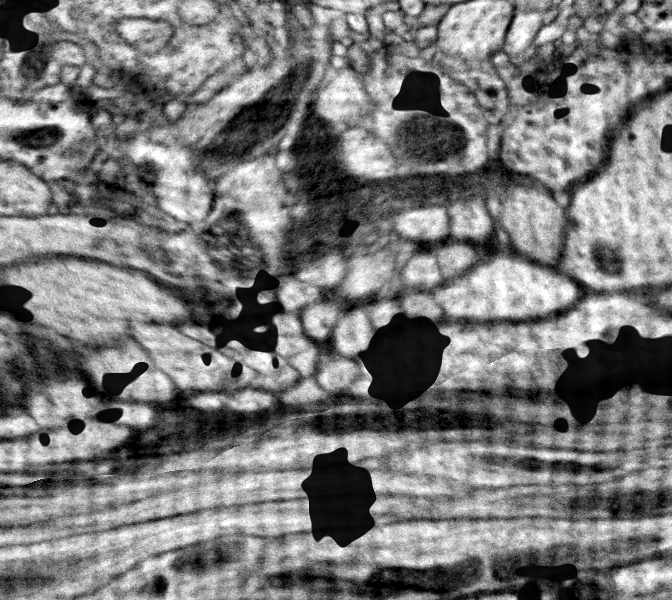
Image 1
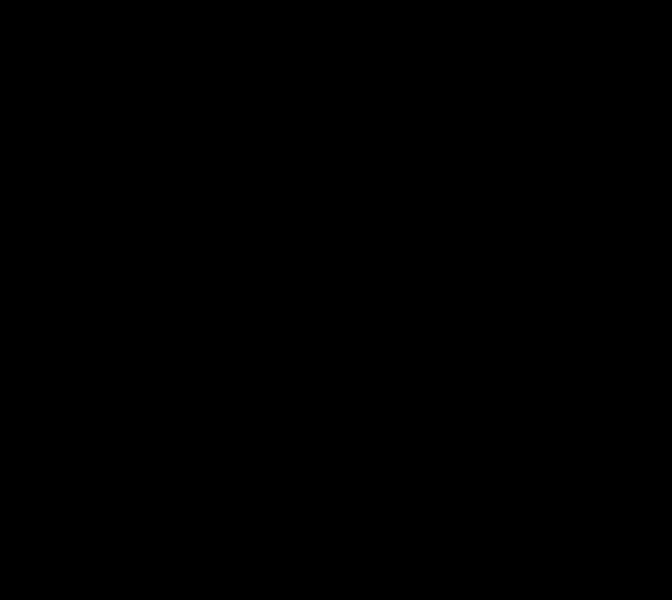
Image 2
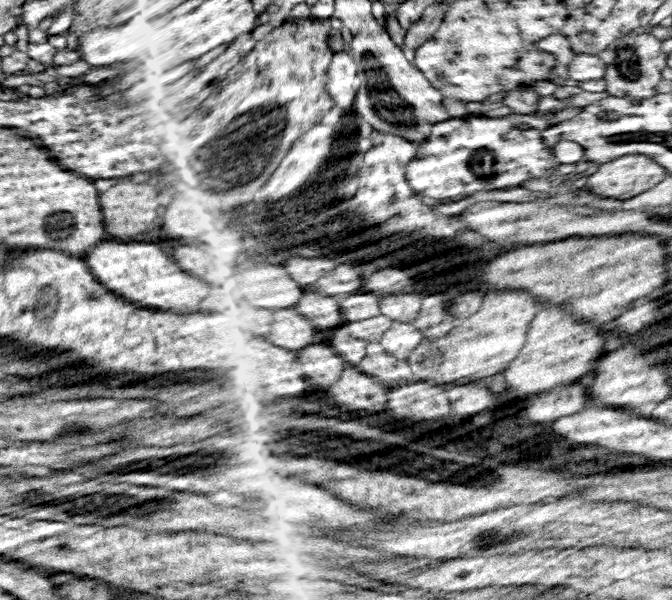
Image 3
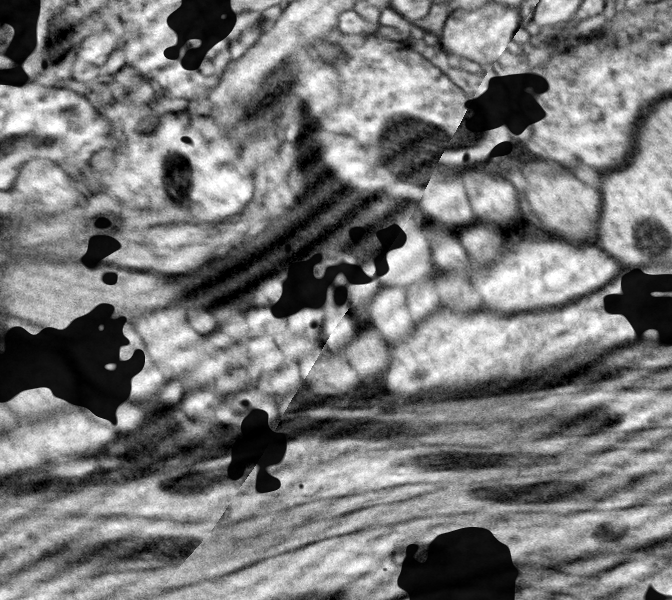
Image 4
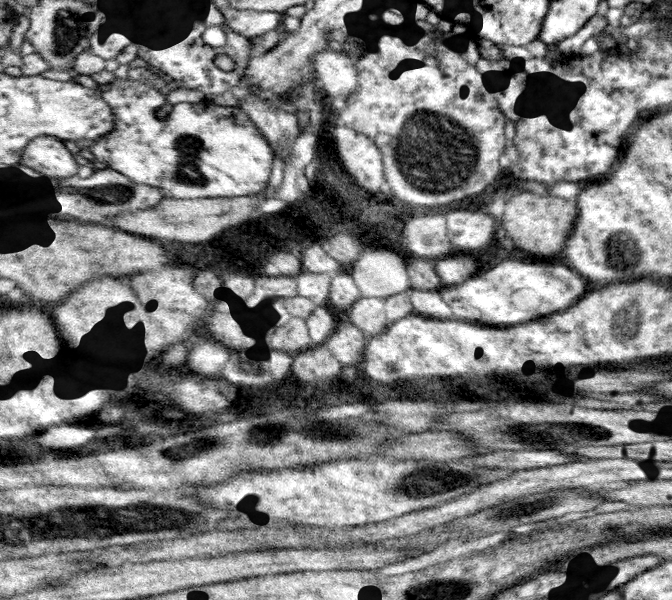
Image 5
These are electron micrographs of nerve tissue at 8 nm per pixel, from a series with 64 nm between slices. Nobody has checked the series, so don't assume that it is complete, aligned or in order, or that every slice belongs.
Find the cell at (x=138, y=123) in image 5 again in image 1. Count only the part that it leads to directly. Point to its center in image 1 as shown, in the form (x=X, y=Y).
(x=182, y=193)

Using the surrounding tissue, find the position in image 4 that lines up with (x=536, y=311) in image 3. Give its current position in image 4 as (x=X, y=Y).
(x=137, y=331)

